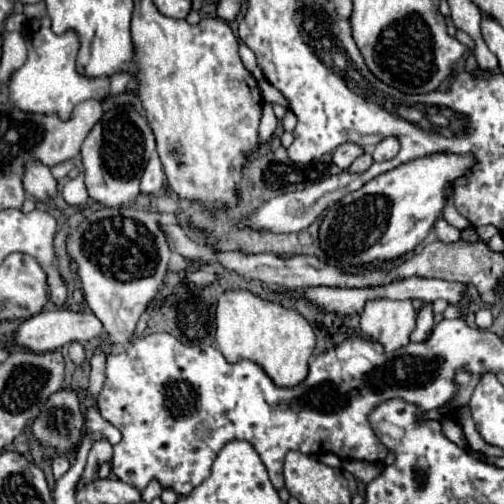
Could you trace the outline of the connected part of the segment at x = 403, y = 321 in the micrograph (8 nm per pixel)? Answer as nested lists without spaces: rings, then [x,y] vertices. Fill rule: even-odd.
[[[368,300],[360,314],[360,328],[388,352],[406,346],[412,330],[416,328],[416,310],[412,300]]]

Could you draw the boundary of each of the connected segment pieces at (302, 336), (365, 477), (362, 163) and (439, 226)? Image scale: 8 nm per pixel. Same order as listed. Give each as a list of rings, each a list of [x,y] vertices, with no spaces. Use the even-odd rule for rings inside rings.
[[[226,290],[224,294],[220,294],[216,306],[216,344],[228,362],[254,360],[278,386],[296,386],[308,374],[308,358],[312,356],[312,350],[316,346],[316,336],[312,326],[298,310],[284,308],[278,302],[262,300],[250,290]]]
[[[344,460],[342,462],[342,468],[348,470],[352,476],[356,476],[358,480],[362,480],[364,484],[372,482],[384,468],[384,464],[380,462],[356,462],[356,460]]]
[[[362,154],[360,158],[356,158],[356,160],[352,162],[352,166],[348,168],[348,172],[352,172],[352,174],[362,174],[364,170],[368,170],[370,164],[372,164],[372,156],[370,156],[370,154]]]
[[[440,218],[440,220],[436,222],[434,230],[436,230],[436,234],[438,234],[438,238],[440,238],[442,242],[458,242],[458,240],[460,240],[460,230],[458,230],[458,228],[452,228],[444,218]]]

